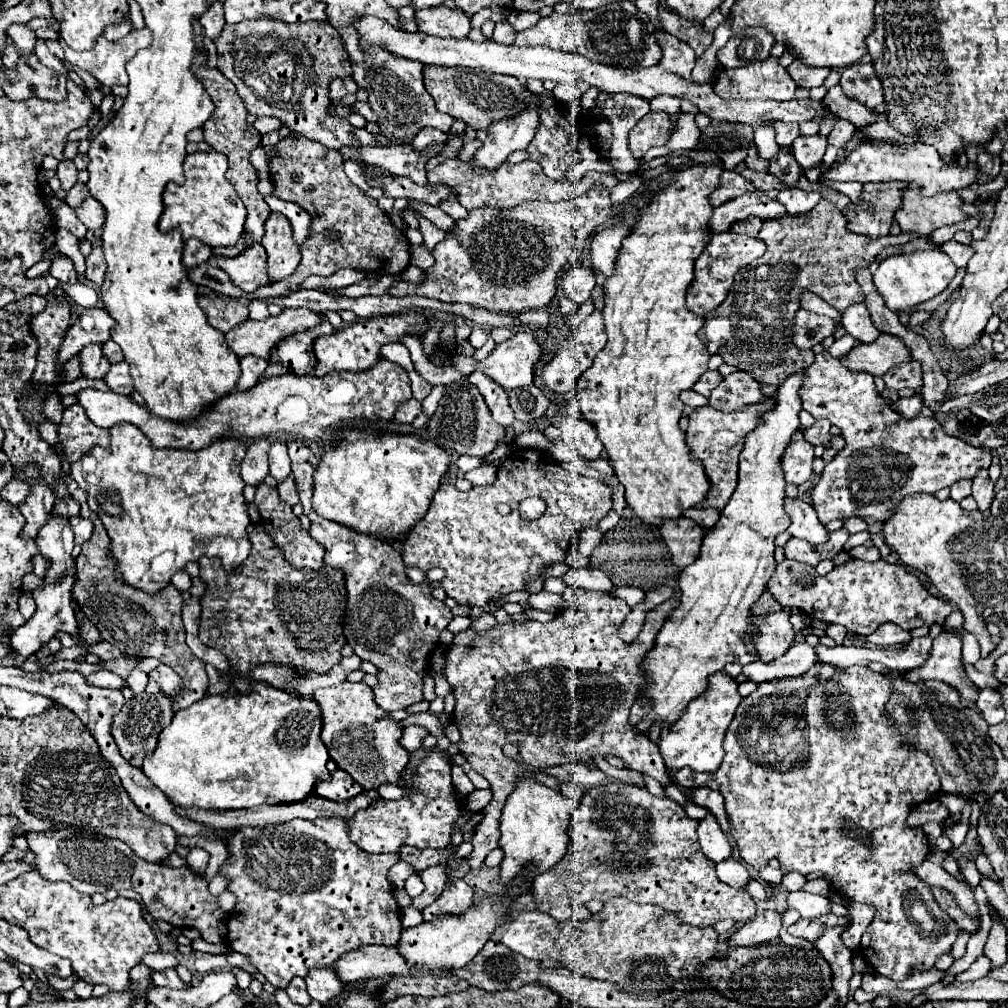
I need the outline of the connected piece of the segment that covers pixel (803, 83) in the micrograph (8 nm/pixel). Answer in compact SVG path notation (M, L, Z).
M795 59L795 61L787 67L787 71L789 71L789 75L793 77L793 81L795 81L799 87L805 87L805 89L813 89L813 87L823 85L823 81L827 79L827 75L831 73L831 69L817 69L817 67L803 65L799 59Z

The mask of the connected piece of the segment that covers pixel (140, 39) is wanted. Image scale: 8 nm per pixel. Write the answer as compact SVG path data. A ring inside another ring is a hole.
M143 27L113 43L107 41L105 37L99 37L95 49L83 51L83 53L73 51L65 45L63 39L59 39L59 43L64 49L65 61L69 65L85 69L89 75L99 79L101 85L113 87L113 85L127 85L125 65L133 57L133 53L137 53L139 49L151 43L151 35L149 35L149 29Z

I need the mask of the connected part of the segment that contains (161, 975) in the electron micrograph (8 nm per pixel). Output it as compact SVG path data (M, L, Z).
M165 969L165 971L155 971L153 973L153 985L161 985L161 987L171 987L171 989L187 989L189 985L185 985L175 969Z

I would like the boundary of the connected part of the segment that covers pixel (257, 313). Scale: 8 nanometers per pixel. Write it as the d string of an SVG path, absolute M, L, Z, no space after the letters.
M253 301L253 303L249 305L249 317L251 317L251 319L267 319L267 317L269 317L267 305L261 303L261 301Z

